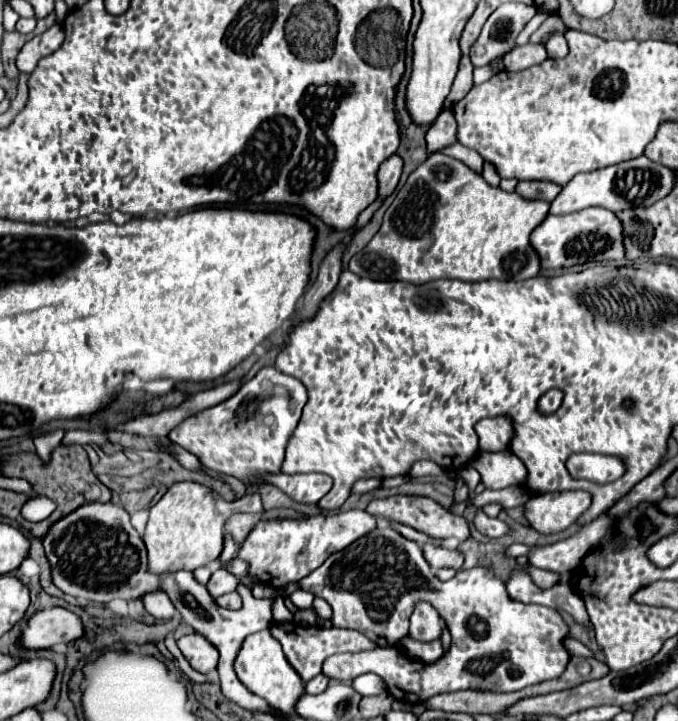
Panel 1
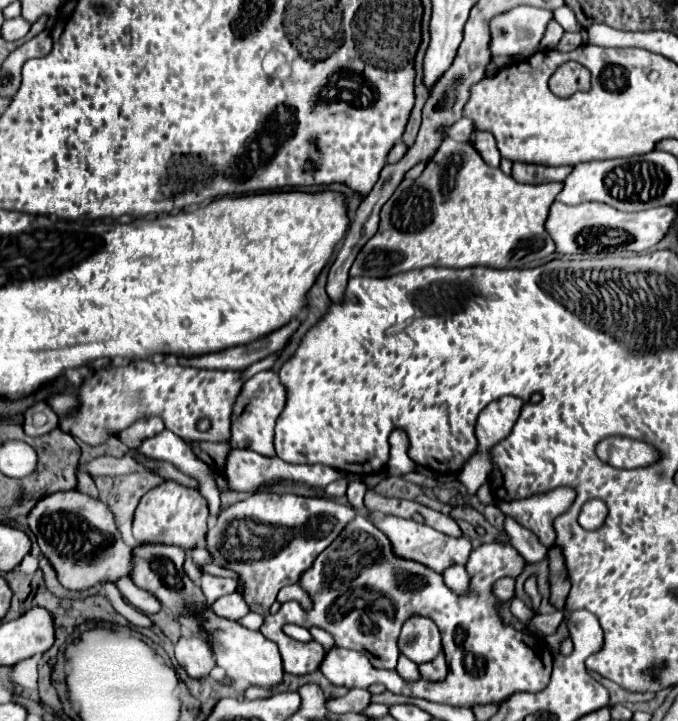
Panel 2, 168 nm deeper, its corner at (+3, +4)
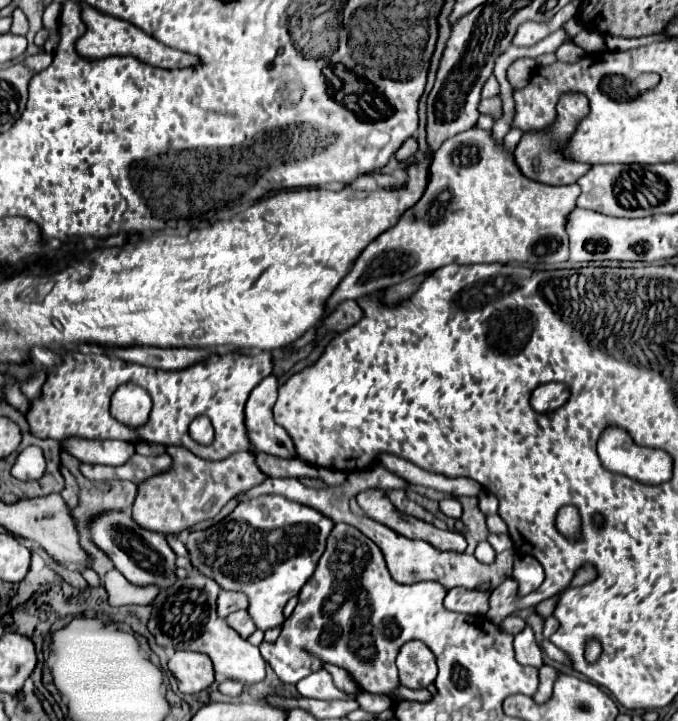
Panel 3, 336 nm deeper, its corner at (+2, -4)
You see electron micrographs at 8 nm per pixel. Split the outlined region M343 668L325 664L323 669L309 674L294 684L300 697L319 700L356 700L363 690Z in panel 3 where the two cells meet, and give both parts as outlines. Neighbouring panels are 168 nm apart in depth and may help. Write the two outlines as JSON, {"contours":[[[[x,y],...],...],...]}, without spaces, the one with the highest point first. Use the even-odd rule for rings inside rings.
{"contours":[[[[325,664],[324,668],[332,675],[332,680],[334,682],[334,686],[341,690],[342,692],[346,692],[348,695],[354,695],[358,697],[363,690],[360,686],[352,680],[352,678],[348,675],[349,673],[343,668],[339,668],[338,666],[332,664]]],[[[325,669],[309,674],[297,684],[294,684],[300,697],[319,700],[356,700],[356,696],[348,695],[334,686],[332,675]]]]}

